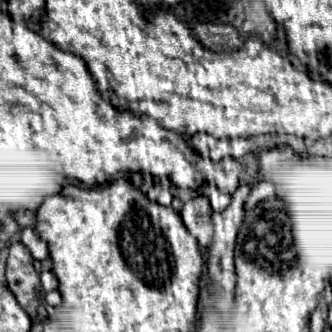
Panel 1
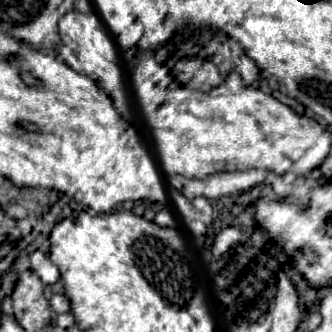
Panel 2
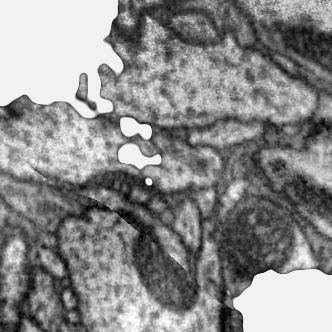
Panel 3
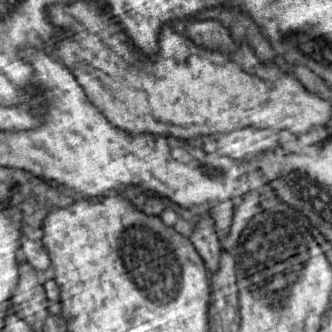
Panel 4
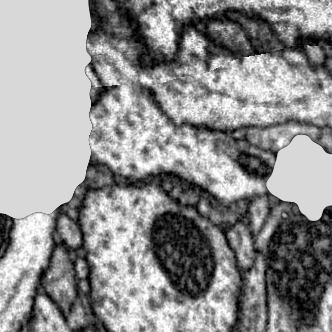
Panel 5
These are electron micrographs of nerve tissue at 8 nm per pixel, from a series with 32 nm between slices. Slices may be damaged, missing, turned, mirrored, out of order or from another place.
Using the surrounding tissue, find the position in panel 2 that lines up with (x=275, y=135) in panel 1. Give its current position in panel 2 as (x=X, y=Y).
(x=254, y=173)

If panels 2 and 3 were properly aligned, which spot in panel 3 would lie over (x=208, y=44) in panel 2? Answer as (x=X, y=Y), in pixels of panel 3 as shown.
(x=202, y=0)

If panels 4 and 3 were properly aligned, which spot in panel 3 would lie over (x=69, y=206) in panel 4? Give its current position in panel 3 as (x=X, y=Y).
(x=85, y=215)

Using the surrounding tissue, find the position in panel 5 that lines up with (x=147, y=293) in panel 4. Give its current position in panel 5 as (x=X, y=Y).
(x=177, y=280)

